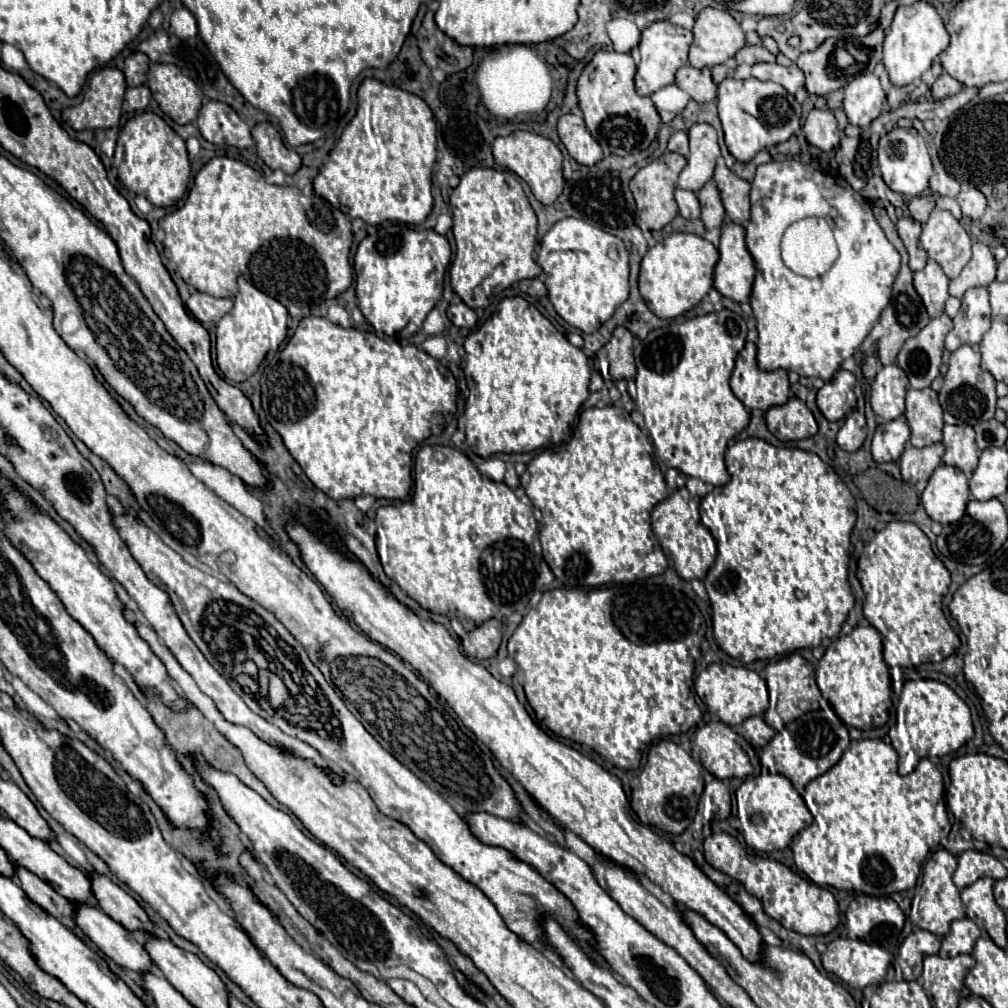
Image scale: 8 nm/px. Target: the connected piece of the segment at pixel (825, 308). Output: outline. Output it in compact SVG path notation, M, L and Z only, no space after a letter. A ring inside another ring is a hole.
M797 159L759 165L755 179L751 181L751 219L745 227L745 243L757 267L749 303L757 319L759 367L763 371L785 369L795 371L803 377L821 377L823 381L829 381L841 367L841 363L855 353L855 349L863 343L873 325L879 321L881 311L891 299L891 285L899 271L899 253L887 241L885 233L875 221L869 201L861 193L853 191L853 187L849 187L845 179L825 175ZM803 217L823 217L831 225L837 241L839 259L835 261L831 271L819 279L803 279L799 275L793 275L783 265L779 255L779 241L785 229L793 221Z

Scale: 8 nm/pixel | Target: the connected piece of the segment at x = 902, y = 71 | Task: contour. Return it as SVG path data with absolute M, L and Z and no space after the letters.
M917 1L913 5L899 5L883 43L883 63L893 85L909 85L931 69L933 59L949 45L949 33L931 3Z

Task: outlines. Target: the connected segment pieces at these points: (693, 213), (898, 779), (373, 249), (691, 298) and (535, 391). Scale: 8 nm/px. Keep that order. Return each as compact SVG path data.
M675 189L675 201L679 205L679 215L685 219L699 219L699 201L693 191Z
M881 739L851 741L839 763L805 787L803 799L813 815L813 823L795 835L791 851L797 869L819 887L853 889L873 897L913 889L929 851L939 847L944 831L952 827L947 816L943 777L937 767L929 759L921 759L913 775L903 777L897 773L897 752Z
M381 225L377 227L375 233L367 235L355 253L353 259L353 269L355 269L355 291L357 291L357 305L363 313L363 317L375 327L377 333L383 335L403 335L409 337L417 333L427 317L427 313L435 307L435 301L443 293L443 273L449 265L451 259L451 247L449 241L435 233L433 229L429 231L409 231L401 229L399 225Z
M671 233L653 245L641 261L639 291L647 307L661 319L673 319L695 307L713 287L713 267L719 259L717 247L691 233Z
M505 297L495 313L475 331L471 331L465 339L465 357L461 363L463 373L465 373L465 379L467 379L467 387L469 389L469 395L466 399L466 408L464 414L458 419L458 429L463 431L466 435L466 443L470 449L473 449L479 457L489 457L489 455L495 455L495 453L529 453L529 451L535 451L539 447L547 447L547 445L559 445L559 443L565 443L571 439L571 433L573 433L573 423L575 423L575 417L579 413L579 407L583 405L583 401L590 395L589 384L591 378L591 368L589 359L585 357L585 353L577 347L573 347L565 335L561 335L553 325L551 321L547 321L539 309L535 305L531 305L529 301L525 301L523 297Z

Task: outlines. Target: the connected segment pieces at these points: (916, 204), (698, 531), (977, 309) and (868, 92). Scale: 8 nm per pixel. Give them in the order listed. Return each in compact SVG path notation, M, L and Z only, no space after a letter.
M917 195L917 197L911 197L909 203L907 203L909 215L919 223L925 223L925 219L929 219L933 207L935 207L933 195Z
M685 487L677 489L671 497L661 501L653 509L651 525L653 525L653 533L657 535L663 551L671 555L675 571L679 573L681 579L691 581L691 579L703 579L707 575L709 567L715 561L717 547L715 547L713 535L699 519L699 497L697 495L691 495Z
M985 287L969 289L961 301L959 313L953 317L953 331L947 335L945 347L955 351L963 345L979 345L983 333L989 329L989 293Z
M873 73L853 77L845 87L843 99L843 109L849 123L857 127L867 127L873 119L879 117L885 99L885 91Z

